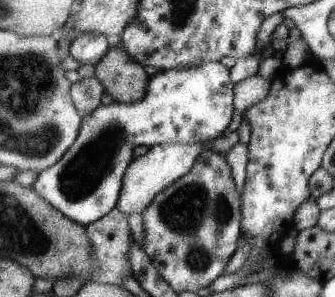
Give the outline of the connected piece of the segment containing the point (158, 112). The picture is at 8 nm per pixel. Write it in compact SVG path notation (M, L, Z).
M220 62L157 70L147 79L146 92L139 100L100 104L87 116L82 116L82 125L74 143L50 168L38 173L31 188L67 218L87 226L115 207L122 187L123 173L134 159L135 148L146 146L150 149L164 144L195 144L213 140L226 129L232 112L232 81L228 79L228 68Z

